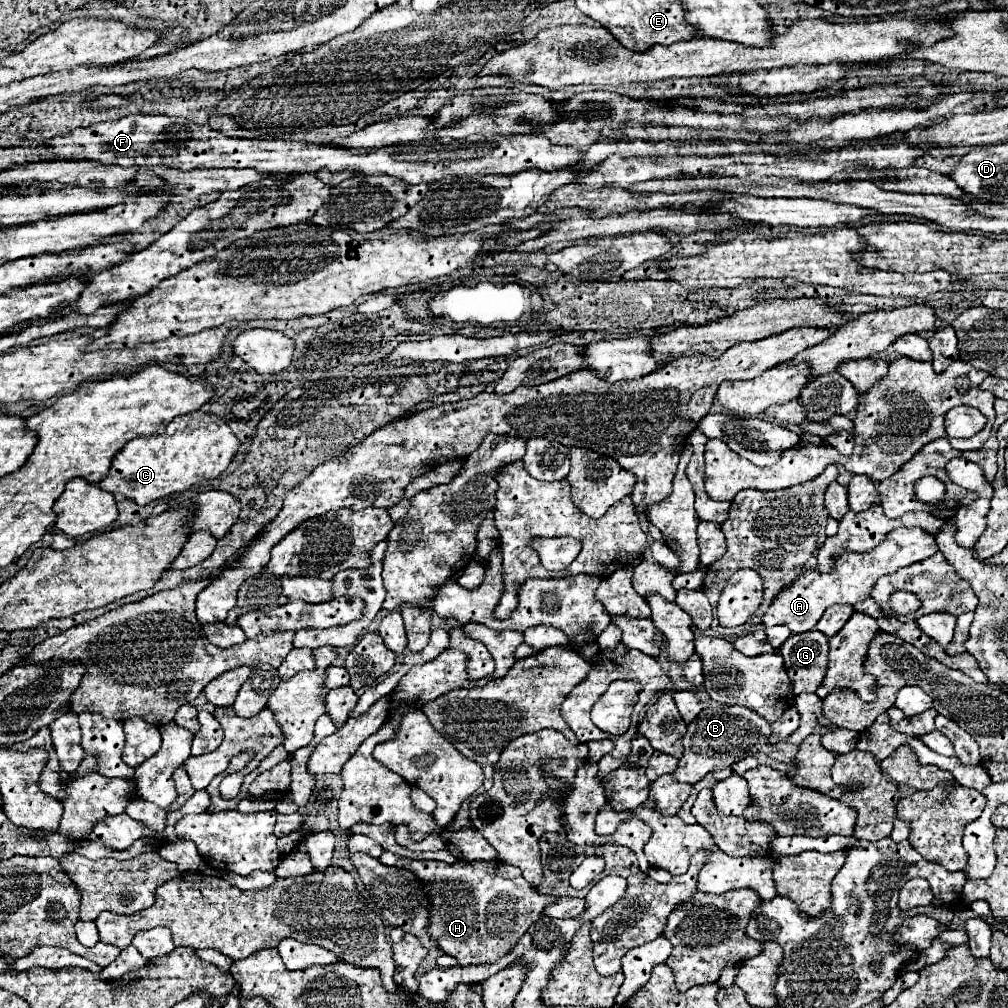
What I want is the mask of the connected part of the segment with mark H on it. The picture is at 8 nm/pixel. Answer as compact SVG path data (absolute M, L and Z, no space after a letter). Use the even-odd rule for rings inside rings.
M383 851L383 855L379 859L385 865L405 867L405 869L417 873L417 877L427 885L425 893L431 897L431 905L433 905L431 917L429 917L429 933L437 941L439 949L443 953L455 957L461 967L487 965L487 963L501 959L503 955L507 955L511 951L511 947L515 947L515 943L521 939L521 935L525 935L529 925L533 925L537 919L541 919L545 915L545 907L549 903L557 901L557 897L553 897L553 895L537 893L537 889L531 887L523 879L519 867L511 867L501 861L473 861L473 863L469 863L469 861L457 859L453 865L447 865L441 861L411 861L405 857L397 857L389 851Z

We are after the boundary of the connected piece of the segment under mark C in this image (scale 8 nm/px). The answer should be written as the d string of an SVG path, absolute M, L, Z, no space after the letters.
M195 411L173 419L161 435L131 439L113 459L109 475L99 483L109 493L121 493L137 505L147 505L177 491L187 491L209 479L217 479L239 453L241 441L215 413Z

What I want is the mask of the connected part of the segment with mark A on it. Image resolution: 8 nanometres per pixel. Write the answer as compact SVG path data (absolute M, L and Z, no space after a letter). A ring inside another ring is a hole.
M899 527L891 531L885 537L885 541L871 553L849 553L849 551L843 553L837 559L837 567L833 573L819 573L819 571L803 573L793 585L789 585L785 591L777 595L769 611L763 615L763 625L767 627L787 625L793 633L811 631L827 607L835 603L849 603L849 605L861 603L861 599L867 599L871 595L871 589L879 577L891 575L901 567L927 559L937 551L939 547L935 543L935 535L921 531L921 527Z

